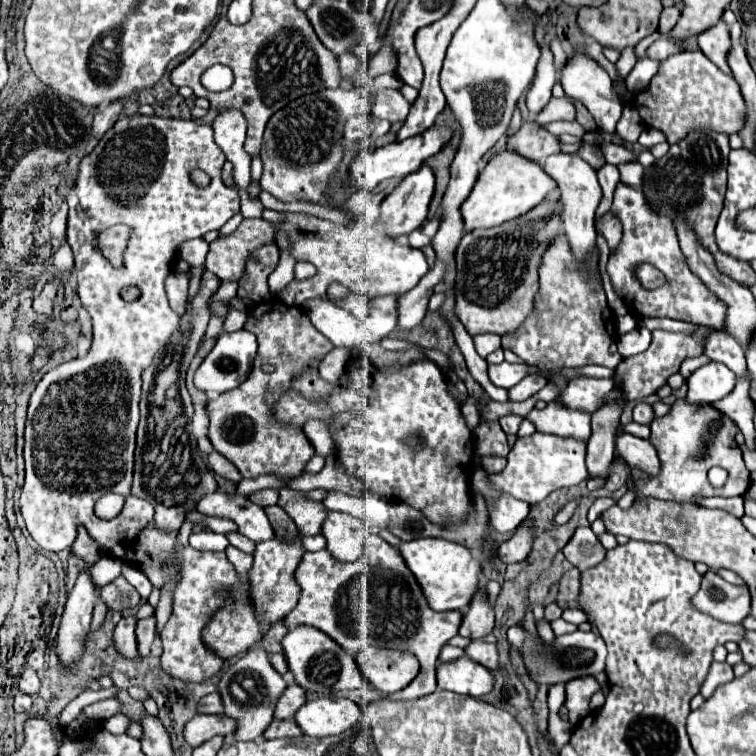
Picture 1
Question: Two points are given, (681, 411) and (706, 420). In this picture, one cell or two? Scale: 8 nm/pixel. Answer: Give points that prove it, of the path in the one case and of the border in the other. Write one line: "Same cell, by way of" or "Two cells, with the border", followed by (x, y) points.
Same cell, by way of (702, 420)

